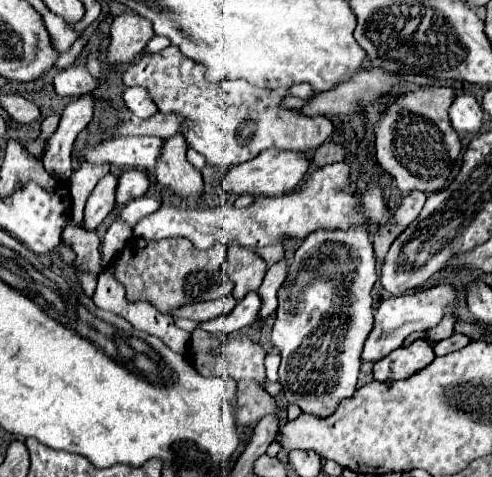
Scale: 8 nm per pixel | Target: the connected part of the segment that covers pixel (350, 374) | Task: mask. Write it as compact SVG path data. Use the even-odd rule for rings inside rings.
M365 225L349 229L317 229L307 235L301 247L295 251L293 263L289 265L289 275L279 291L279 307L273 325L273 345L281 353L279 383L283 385L289 403L301 407L303 413L315 417L329 417L337 405L355 393L359 367L361 367L361 347L373 327L373 299L371 289L377 281L373 243L369 241L369 231Z

